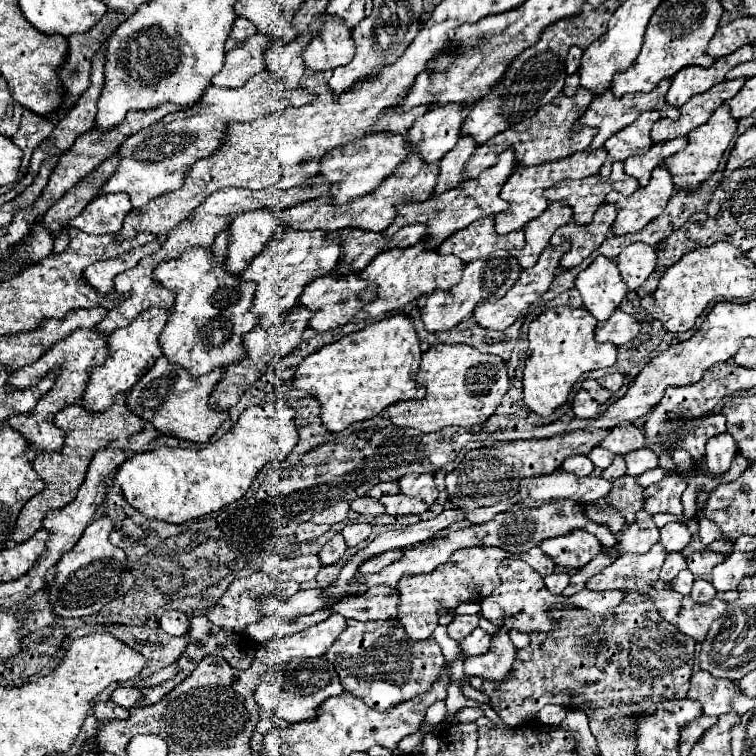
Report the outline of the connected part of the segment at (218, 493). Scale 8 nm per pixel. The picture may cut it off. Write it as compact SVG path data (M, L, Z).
M267 402L245 410L227 434L203 450L165 446L133 454L117 468L115 480L121 486L125 500L145 516L183 524L239 500L249 490L255 474L267 462L285 460L295 444L295 408Z

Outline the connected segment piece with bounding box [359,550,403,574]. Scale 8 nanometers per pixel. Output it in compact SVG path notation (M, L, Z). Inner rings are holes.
M389 550L389 552L377 554L377 556L373 556L373 558L369 558L367 562L363 562L363 564L361 564L359 574L371 574L371 572L377 572L377 570L381 570L381 568L389 566L391 562L395 562L395 560L397 560L397 558L401 558L401 556L403 556L403 552L401 552L401 550Z

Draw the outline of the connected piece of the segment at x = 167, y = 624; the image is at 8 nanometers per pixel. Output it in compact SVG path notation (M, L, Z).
M169 610L169 612L165 612L165 614L161 616L159 624L161 624L161 628L163 628L167 634L173 634L173 636L181 636L181 634L185 634L185 632L189 630L189 618L187 618L183 612L179 612L179 610Z

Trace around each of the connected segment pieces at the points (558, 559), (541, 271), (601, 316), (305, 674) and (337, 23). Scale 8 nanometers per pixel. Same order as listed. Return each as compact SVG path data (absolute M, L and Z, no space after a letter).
M571 530L569 534L547 538L539 546L557 566L565 570L581 568L603 550L599 540L585 530Z
M561 242L559 246L547 246L537 264L529 270L523 270L519 280L515 282L515 286L499 300L499 302L481 302L481 306L477 306L477 310L473 310L473 318L477 320L477 324L481 324L483 328L491 328L491 330L505 330L507 326L511 326L515 322L515 318L521 314L521 310L525 310L533 300L541 298L549 288L551 288L551 282L555 278L555 268L561 260L561 256L565 254L565 250L569 250L569 242Z
M597 256L583 272L579 272L575 288L581 292L583 306L597 320L607 320L629 292L617 264L605 256Z
M321 656L321 658L295 658L289 660L285 666L267 670L261 676L261 682L255 690L255 700L269 716L277 716L295 724L303 720L315 720L319 706L327 698L341 696L341 694L343 694L343 686L341 680L337 678L337 672Z
M323 12L317 20L319 26L313 26L317 34L301 52L307 70L317 72L343 66L355 54L355 40L351 36L353 30L345 26L345 20L337 18L337 14Z

